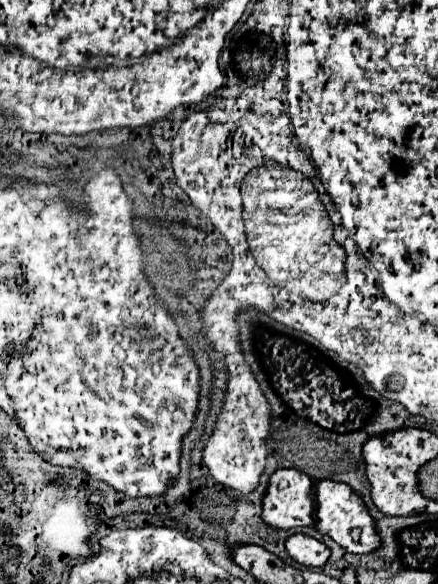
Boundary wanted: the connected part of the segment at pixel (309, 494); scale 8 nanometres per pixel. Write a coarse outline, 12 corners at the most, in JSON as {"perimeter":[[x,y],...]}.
{"perimeter":[[295,468],[271,476],[263,520],[315,524],[315,480]]}

